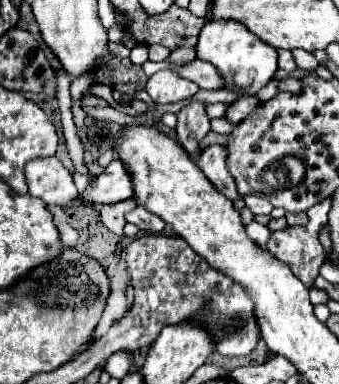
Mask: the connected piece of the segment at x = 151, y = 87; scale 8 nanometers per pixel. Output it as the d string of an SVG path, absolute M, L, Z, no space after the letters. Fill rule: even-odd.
M169 69L151 75L145 87L145 91L155 103L175 103L195 95L197 89L199 87L193 81L187 81Z

